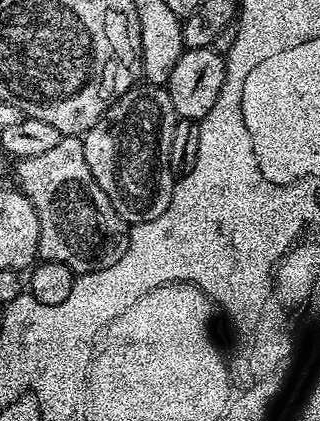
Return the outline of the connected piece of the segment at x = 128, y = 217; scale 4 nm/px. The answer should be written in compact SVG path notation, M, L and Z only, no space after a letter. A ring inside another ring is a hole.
M145 82L128 88L104 112L99 122L84 133L83 154L87 158L87 166L126 225L159 218L171 202L175 177L169 165L169 155L178 119L168 87Z

